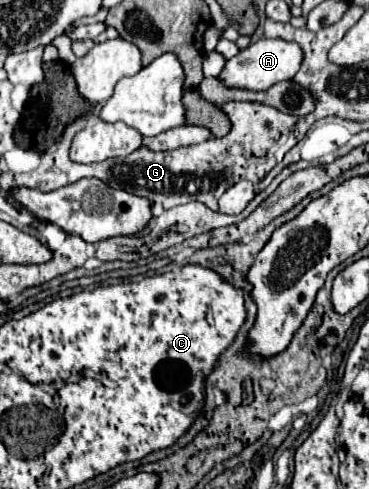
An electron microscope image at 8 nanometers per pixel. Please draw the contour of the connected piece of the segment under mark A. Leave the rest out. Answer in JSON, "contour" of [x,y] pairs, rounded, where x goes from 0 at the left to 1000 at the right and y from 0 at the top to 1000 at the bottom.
{"contour":[[[702,80],[702,84],[680,88],[669,100],[648,104],[648,112],[621,121],[593,157],[604,162],[604,170],[615,178],[659,178],[659,182],[686,182],[686,186],[713,186],[756,166],[794,162],[799,149],[810,145],[816,125],[821,125],[821,104],[810,92],[799,92],[799,84]]]}

